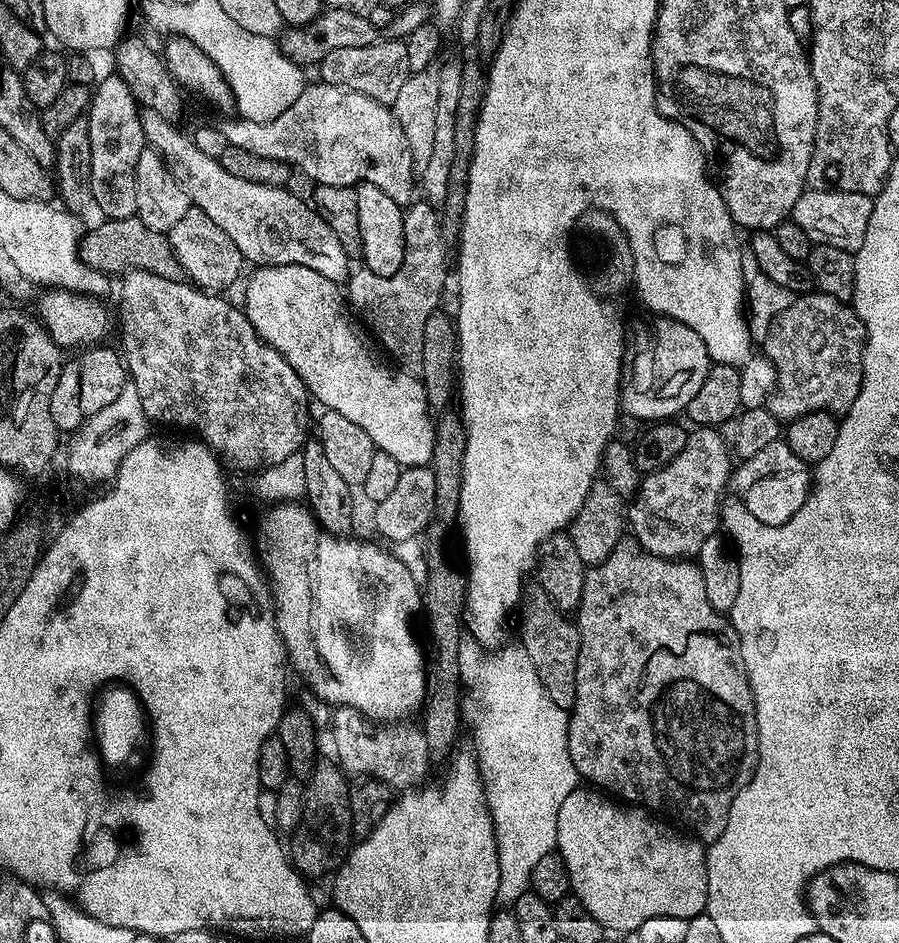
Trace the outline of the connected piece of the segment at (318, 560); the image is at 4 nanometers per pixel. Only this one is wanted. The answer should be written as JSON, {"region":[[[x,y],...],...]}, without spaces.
{"region":[[[276,502],[264,516],[260,524],[260,533],[254,536],[254,548],[262,561],[263,571],[266,573],[267,583],[272,590],[272,603],[276,606],[276,625],[288,651],[288,663],[291,671],[296,672],[312,687],[312,692],[320,700],[325,700],[331,706],[357,708],[369,721],[386,720],[400,722],[403,716],[419,709],[424,702],[424,692],[427,690],[426,652],[420,649],[416,641],[416,632],[412,629],[412,619],[416,611],[421,611],[421,585],[412,577],[412,572],[400,560],[395,560],[388,552],[383,552],[376,544],[368,540],[352,540],[348,536],[333,536],[324,531],[318,521],[312,516],[312,509],[300,502]]]}

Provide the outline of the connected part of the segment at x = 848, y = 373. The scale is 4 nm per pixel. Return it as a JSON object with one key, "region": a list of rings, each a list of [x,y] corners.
{"region":[[[819,290],[797,295],[793,304],[774,318],[762,343],[763,355],[772,361],[776,371],[776,385],[766,403],[770,414],[779,422],[791,422],[811,412],[847,412],[862,386],[865,339],[864,325],[845,301]]]}

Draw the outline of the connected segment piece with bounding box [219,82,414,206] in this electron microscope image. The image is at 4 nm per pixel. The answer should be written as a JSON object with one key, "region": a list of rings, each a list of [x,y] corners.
{"region":[[[323,82],[305,83],[302,94],[297,100],[282,110],[278,118],[270,122],[254,122],[243,118],[228,118],[219,129],[226,138],[229,148],[246,150],[248,154],[258,154],[258,158],[277,160],[296,168],[304,176],[312,179],[313,185],[342,186],[350,188],[358,184],[373,184],[385,194],[390,194],[394,202],[402,206],[413,203],[412,184],[414,188],[414,161],[412,150],[406,142],[406,134],[396,121],[396,115],[386,104],[374,102],[374,98],[366,98],[366,94],[358,94],[352,88],[343,88]]]}

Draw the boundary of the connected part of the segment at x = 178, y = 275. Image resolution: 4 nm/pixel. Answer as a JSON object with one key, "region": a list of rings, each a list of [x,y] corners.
{"region":[[[135,215],[121,220],[101,219],[97,228],[92,228],[80,237],[80,260],[89,264],[94,270],[105,274],[123,273],[125,270],[137,268],[158,274],[162,278],[184,280],[182,266],[178,262],[172,247],[168,245],[168,237],[163,232],[150,230],[146,222]]]}

